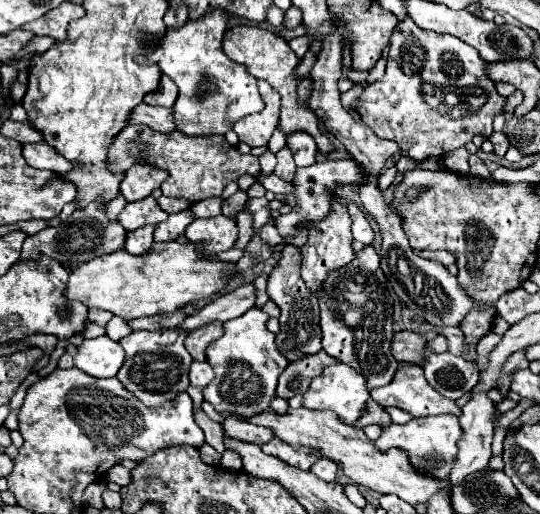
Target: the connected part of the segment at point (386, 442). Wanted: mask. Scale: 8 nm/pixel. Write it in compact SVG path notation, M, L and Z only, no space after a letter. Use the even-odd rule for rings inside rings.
M438 415L438 417L422 417L422 419L410 419L404 425L390 423L382 429L382 435L374 441L374 447L378 451L388 451L390 447L402 449L408 453L408 459L412 467L418 473L424 473L434 479L446 479L450 473L450 467L454 465L454 455L458 453L456 441L460 439L462 429L458 425L458 417L454 415Z

